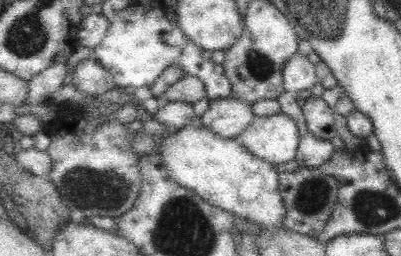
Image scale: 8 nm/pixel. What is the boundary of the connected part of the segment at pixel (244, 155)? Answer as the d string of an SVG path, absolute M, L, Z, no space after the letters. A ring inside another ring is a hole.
M188 126L172 131L170 136L159 140L160 146L157 148L157 154L162 157L166 170L175 182L184 188L193 190L206 202L232 213L234 217L242 217L242 219L260 225L261 229L270 231L284 229L283 220L286 209L279 189L279 172L276 171L272 163L254 157L254 154L241 145L238 139L226 140L212 133L206 127Z

